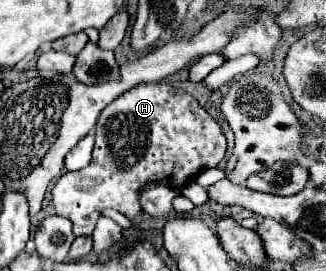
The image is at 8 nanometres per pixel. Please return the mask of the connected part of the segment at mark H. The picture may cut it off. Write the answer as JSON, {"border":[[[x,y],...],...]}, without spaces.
{"border":[[[140,84],[102,110],[92,162],[84,170],[62,174],[54,184],[56,214],[72,220],[76,236],[92,236],[102,210],[114,208],[134,220],[144,214],[138,194],[146,188],[152,184],[186,186],[200,172],[216,168],[224,154],[222,128],[194,96],[168,84]]]}

